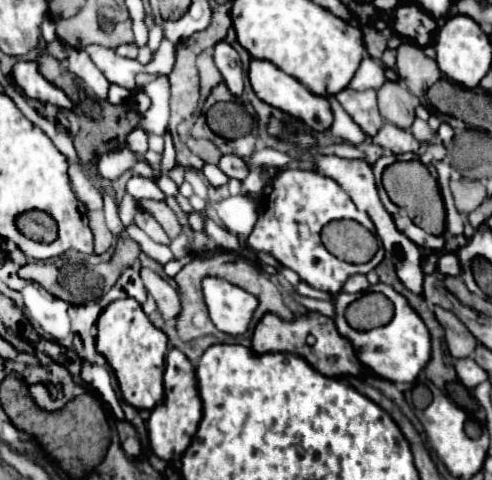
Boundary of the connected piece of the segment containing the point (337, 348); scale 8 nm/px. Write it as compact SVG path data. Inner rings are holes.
M269 313L265 315L255 331L253 331L253 351L255 353L295 353L295 355L301 355L313 369L321 371L321 375L325 377L363 377L363 367L355 355L355 349L351 345L351 341L347 337L343 337L337 327L335 327L335 321L321 315L321 313L305 313L305 315L299 315L295 317L293 321L283 321L281 317ZM307 335L315 335L315 345L307 345L305 343L305 337Z

